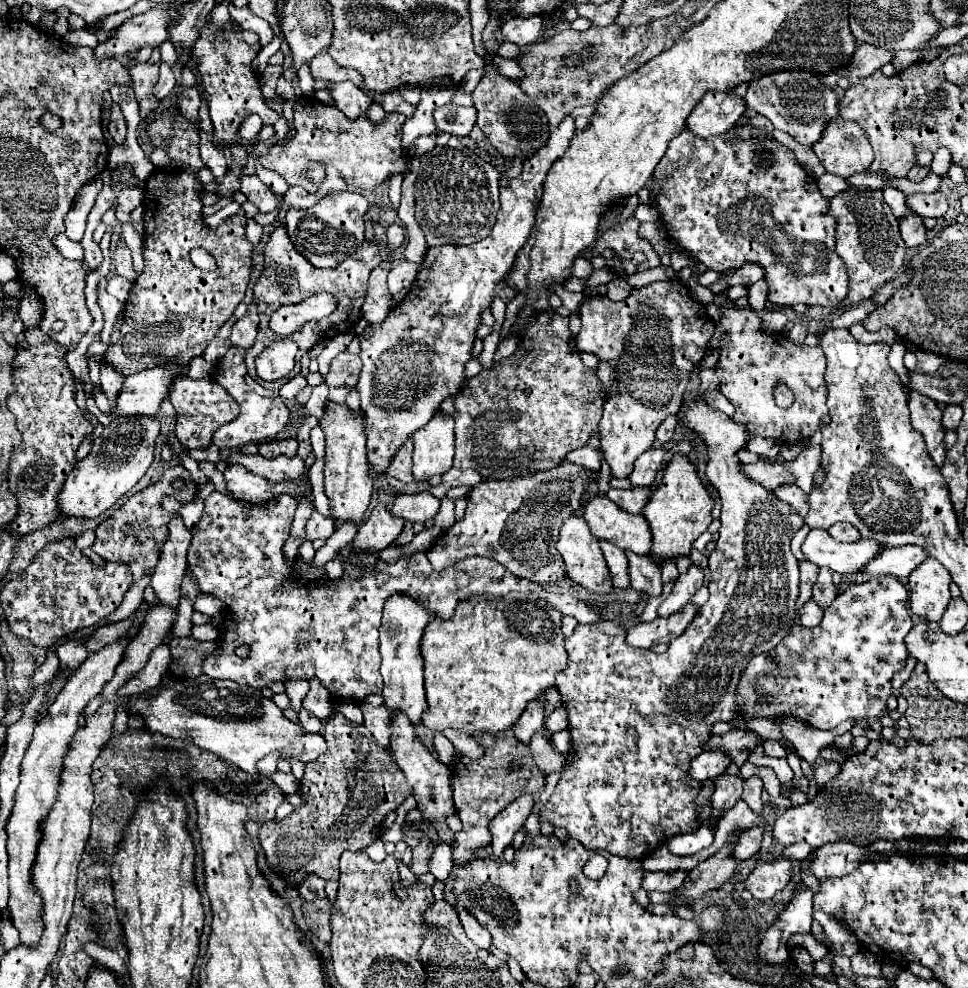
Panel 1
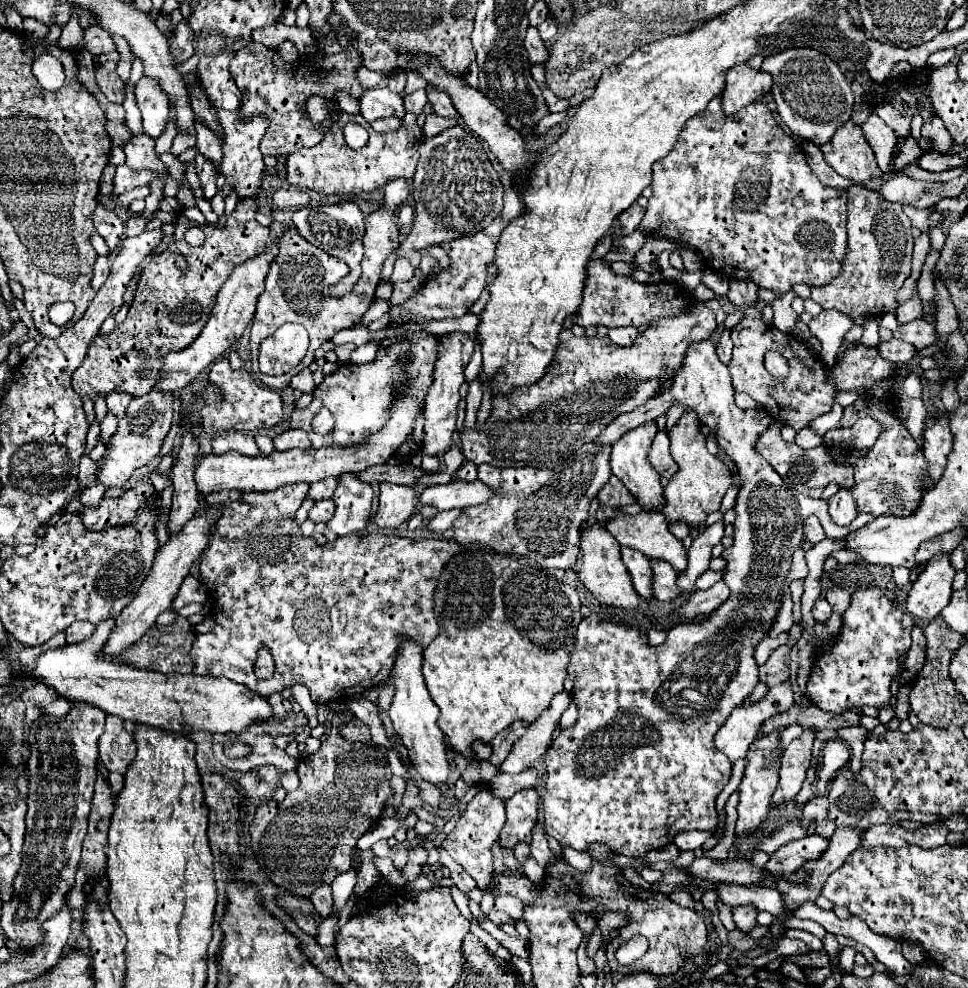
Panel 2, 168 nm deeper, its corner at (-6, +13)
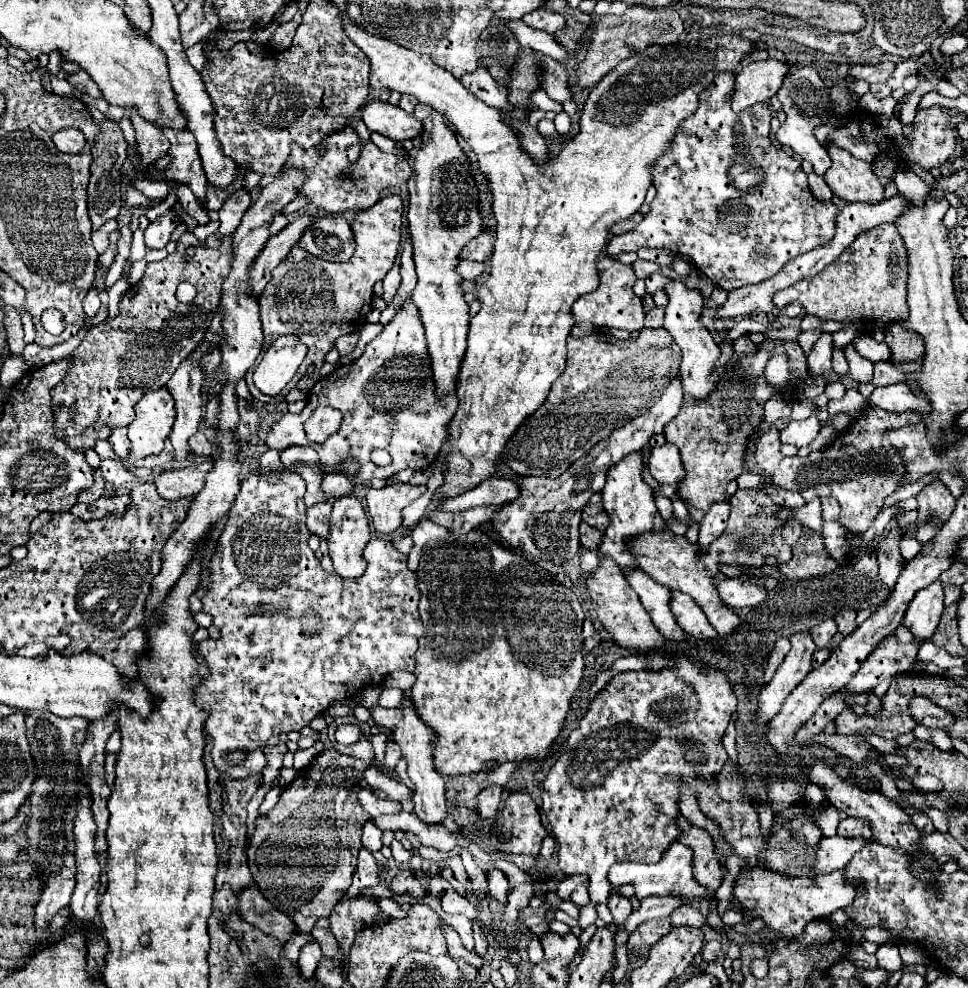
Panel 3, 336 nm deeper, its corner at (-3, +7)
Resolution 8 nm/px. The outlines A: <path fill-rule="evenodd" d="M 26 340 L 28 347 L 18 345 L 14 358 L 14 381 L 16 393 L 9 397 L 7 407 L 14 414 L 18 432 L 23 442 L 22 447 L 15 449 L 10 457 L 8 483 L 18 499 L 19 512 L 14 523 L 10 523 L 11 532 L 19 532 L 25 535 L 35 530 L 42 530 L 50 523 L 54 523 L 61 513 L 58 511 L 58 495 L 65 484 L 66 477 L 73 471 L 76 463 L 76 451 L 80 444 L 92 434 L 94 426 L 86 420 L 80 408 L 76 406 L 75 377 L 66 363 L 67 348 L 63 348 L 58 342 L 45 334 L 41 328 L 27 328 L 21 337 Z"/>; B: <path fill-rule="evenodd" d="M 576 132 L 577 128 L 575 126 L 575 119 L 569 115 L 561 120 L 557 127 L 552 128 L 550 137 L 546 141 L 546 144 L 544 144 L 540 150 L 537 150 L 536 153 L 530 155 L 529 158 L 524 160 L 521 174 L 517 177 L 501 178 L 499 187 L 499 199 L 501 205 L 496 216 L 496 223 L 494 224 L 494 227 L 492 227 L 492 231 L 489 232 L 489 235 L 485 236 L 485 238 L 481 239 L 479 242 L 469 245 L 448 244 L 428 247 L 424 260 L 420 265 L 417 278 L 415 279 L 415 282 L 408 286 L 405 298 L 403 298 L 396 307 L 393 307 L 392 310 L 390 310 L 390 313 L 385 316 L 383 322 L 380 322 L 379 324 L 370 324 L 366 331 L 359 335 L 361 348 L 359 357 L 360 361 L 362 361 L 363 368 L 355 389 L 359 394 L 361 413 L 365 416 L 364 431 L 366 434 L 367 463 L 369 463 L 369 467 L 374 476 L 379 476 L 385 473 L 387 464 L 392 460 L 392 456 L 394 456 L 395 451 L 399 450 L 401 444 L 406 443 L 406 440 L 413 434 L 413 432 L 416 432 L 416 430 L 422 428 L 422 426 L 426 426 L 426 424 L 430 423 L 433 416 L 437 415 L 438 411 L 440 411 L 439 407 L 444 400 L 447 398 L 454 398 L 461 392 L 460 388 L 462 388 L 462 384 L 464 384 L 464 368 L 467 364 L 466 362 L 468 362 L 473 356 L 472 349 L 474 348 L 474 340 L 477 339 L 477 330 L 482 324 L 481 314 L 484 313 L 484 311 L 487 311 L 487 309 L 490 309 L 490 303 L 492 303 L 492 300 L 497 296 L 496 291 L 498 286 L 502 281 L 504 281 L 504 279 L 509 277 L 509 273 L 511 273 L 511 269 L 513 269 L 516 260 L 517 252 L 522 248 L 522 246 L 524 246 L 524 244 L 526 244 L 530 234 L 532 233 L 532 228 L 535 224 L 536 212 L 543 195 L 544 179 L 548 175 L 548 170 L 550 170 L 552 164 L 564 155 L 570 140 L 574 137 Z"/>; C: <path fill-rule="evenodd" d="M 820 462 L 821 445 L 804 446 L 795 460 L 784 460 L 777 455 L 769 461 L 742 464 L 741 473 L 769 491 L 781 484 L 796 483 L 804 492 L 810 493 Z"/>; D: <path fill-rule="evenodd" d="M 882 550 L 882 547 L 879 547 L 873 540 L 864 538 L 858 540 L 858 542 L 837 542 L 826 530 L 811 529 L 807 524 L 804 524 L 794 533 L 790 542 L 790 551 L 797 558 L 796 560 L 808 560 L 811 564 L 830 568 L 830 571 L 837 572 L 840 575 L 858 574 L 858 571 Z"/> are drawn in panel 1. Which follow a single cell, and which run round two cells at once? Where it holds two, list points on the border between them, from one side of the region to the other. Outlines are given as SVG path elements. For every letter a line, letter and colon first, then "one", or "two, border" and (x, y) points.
A: one
B: one
C: two, border (769, 460), (784, 466), (790, 472), (795, 482)
D: two, border (811, 529), (801, 544), (801, 553), (806, 559)

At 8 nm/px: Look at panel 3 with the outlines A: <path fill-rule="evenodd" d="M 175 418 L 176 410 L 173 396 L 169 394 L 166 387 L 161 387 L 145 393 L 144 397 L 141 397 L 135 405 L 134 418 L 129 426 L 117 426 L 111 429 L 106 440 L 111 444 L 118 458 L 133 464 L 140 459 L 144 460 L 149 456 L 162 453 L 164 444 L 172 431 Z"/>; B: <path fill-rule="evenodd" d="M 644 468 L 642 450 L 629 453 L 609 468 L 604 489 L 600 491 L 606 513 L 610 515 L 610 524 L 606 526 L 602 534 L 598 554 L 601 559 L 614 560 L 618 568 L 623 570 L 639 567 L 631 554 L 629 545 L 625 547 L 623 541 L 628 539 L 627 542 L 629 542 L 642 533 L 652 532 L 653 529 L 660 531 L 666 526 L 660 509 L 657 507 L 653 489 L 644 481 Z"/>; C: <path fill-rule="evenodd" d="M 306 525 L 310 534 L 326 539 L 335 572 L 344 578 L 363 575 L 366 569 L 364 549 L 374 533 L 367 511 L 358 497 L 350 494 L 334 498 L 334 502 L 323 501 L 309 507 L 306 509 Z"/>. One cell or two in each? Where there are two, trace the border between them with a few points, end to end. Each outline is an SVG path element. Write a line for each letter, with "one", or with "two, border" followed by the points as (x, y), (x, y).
A: two, border (127, 426), (129, 447), (124, 459)
B: one
C: two, border (332, 502), (328, 520), (327, 538)

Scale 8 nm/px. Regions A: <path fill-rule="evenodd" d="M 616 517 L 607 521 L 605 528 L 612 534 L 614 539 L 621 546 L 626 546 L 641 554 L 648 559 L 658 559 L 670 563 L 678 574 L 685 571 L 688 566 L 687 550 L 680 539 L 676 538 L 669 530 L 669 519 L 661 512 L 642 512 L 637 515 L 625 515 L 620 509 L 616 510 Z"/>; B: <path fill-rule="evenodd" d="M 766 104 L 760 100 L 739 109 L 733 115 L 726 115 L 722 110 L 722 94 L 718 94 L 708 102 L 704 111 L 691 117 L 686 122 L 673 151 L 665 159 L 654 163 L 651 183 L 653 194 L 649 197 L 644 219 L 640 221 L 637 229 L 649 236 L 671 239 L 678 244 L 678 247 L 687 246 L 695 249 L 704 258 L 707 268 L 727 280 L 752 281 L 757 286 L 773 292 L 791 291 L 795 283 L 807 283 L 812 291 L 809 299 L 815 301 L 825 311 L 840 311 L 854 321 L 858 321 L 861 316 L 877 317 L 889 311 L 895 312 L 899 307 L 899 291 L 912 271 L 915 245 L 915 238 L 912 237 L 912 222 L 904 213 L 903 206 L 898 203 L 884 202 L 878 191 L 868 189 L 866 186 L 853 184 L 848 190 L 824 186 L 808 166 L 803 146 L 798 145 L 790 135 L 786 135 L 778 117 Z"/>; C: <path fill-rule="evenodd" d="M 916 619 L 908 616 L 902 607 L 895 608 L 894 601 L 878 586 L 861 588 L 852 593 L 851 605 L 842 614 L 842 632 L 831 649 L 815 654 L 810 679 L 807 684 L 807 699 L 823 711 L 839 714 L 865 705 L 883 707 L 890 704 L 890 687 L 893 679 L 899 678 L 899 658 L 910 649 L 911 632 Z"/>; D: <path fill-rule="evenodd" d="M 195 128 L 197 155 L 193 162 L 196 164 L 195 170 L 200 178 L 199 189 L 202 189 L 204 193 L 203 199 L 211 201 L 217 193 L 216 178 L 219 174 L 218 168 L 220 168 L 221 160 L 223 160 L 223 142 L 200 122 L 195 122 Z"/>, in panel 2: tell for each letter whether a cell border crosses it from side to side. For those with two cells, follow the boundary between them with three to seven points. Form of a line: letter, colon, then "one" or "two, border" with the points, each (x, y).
A: one
B: two, border (847, 190), (846, 244), (840, 261), (839, 273), (827, 283), (812, 284), (810, 286)
C: one
D: two, border (197, 154), (199, 153), (217, 169)

